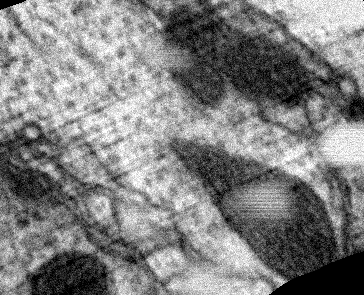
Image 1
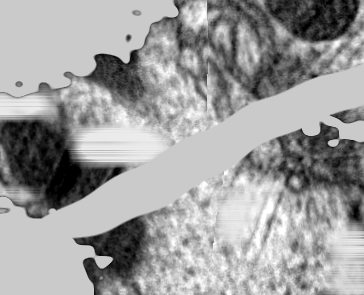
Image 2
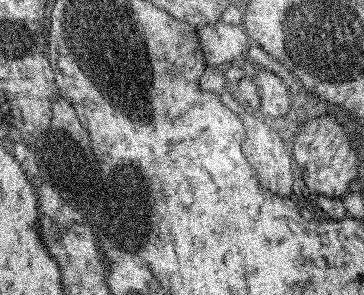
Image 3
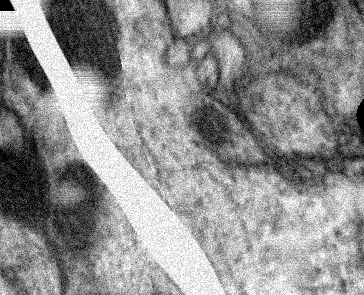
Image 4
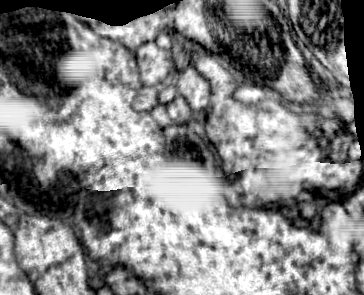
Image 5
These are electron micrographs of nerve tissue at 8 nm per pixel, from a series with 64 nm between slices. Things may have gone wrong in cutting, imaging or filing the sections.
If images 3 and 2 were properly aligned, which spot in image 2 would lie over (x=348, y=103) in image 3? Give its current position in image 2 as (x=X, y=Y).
(x=320, y=58)

